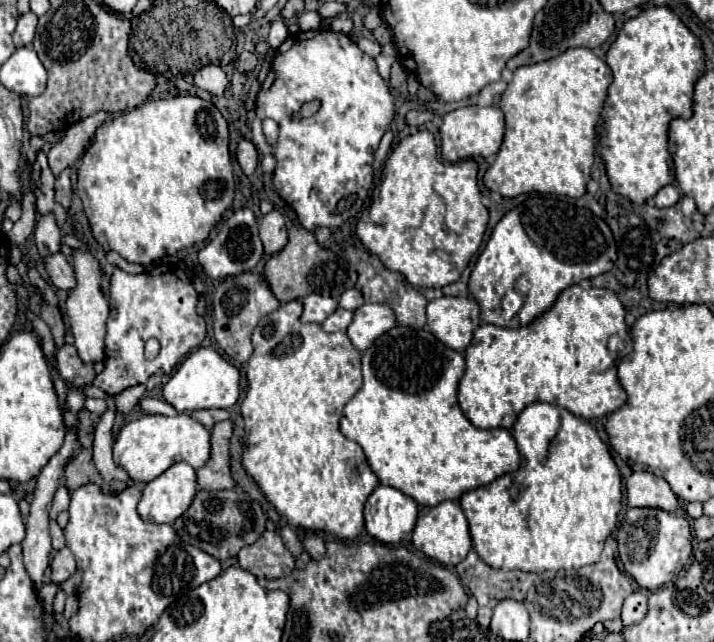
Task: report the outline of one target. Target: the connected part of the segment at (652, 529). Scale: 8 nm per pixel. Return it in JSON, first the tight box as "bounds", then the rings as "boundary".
{"bounds":[619,508,691,590],"boundary":[[[629,508],[619,532],[619,558],[633,580],[645,590],[657,590],[659,586],[677,578],[685,562],[691,556],[691,528],[687,518],[669,514],[657,508]]]}

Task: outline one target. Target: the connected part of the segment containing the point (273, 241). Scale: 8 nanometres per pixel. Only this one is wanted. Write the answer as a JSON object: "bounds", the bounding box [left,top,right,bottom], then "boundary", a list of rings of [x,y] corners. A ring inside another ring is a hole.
{"bounds":[259,210,287,256],"boundary":[[[273,210],[259,220],[259,238],[263,242],[265,256],[277,254],[287,244],[287,228],[283,216]]]}

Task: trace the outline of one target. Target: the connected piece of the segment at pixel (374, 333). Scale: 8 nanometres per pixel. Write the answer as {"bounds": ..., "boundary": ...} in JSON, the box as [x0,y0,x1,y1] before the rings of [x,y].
{"bounds":[347,304,397,350],"boundary":[[[363,304],[355,310],[355,318],[347,328],[347,334],[355,348],[367,350],[383,332],[397,326],[395,312],[387,304]]]}

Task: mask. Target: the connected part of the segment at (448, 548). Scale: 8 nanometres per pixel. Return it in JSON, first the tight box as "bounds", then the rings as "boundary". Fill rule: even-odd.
{"bounds":[413,500,473,566],"boundary":[[[445,500],[433,508],[425,508],[413,530],[413,546],[419,552],[423,552],[427,558],[433,558],[445,566],[457,566],[461,560],[465,560],[473,542],[471,542],[467,518],[461,506],[453,500]]]}

